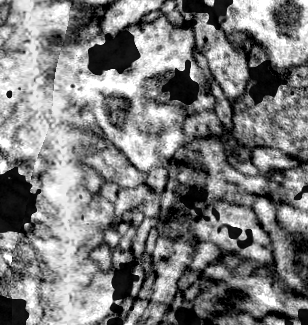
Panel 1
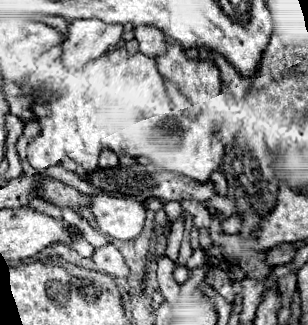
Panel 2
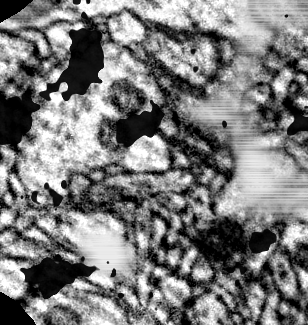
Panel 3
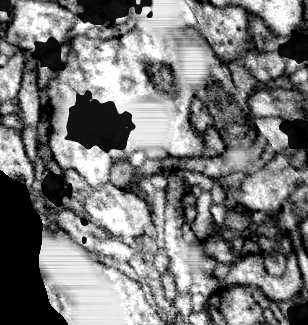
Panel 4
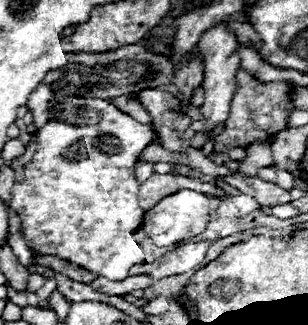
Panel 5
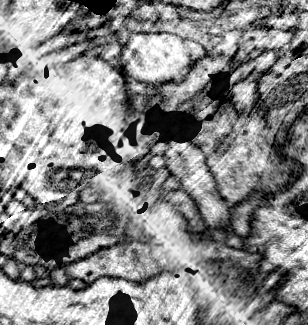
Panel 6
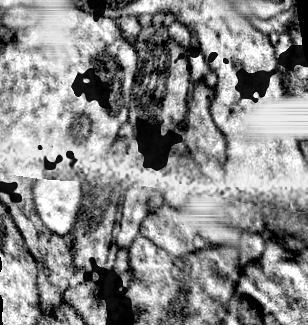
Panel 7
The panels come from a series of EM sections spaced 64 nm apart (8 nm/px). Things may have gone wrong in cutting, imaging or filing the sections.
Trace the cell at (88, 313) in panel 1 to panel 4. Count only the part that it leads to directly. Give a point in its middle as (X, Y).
(233, 310)

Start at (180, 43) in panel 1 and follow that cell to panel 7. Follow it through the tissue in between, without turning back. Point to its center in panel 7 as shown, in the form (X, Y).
(64, 89)

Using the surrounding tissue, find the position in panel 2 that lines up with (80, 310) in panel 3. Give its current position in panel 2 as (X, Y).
(73, 282)

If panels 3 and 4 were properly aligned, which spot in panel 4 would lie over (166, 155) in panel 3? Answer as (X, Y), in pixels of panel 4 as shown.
(205, 141)

